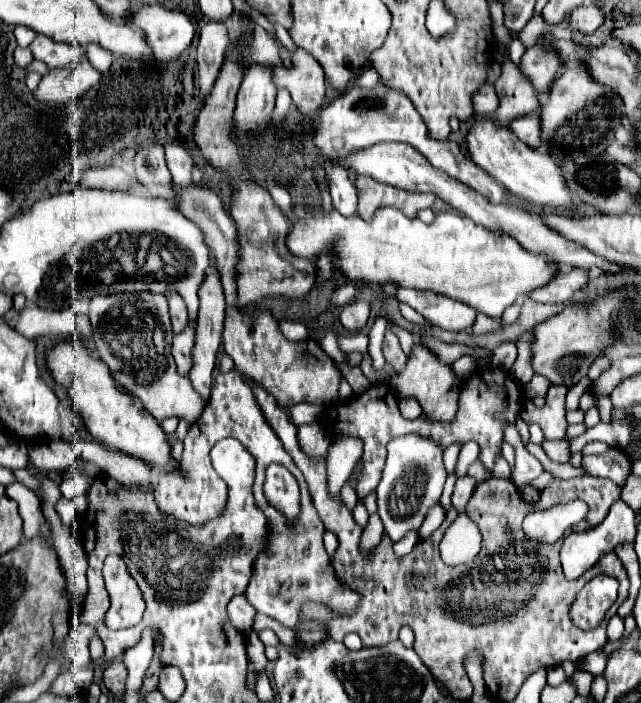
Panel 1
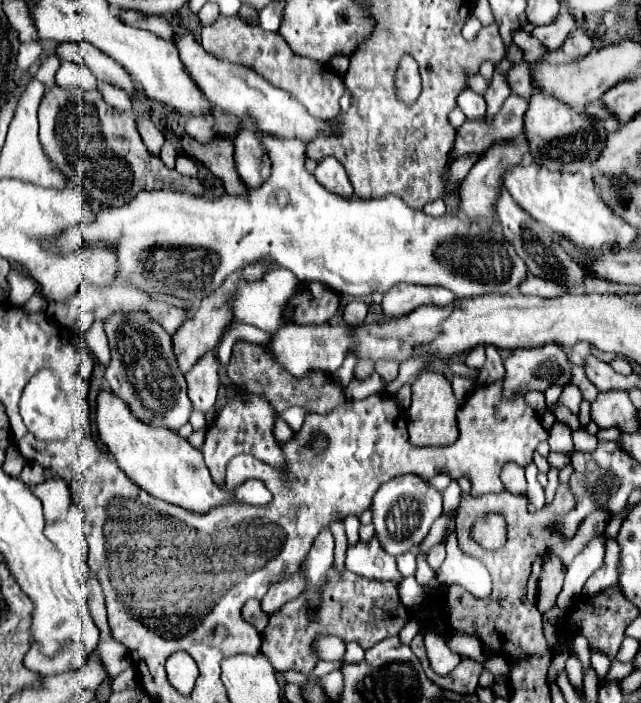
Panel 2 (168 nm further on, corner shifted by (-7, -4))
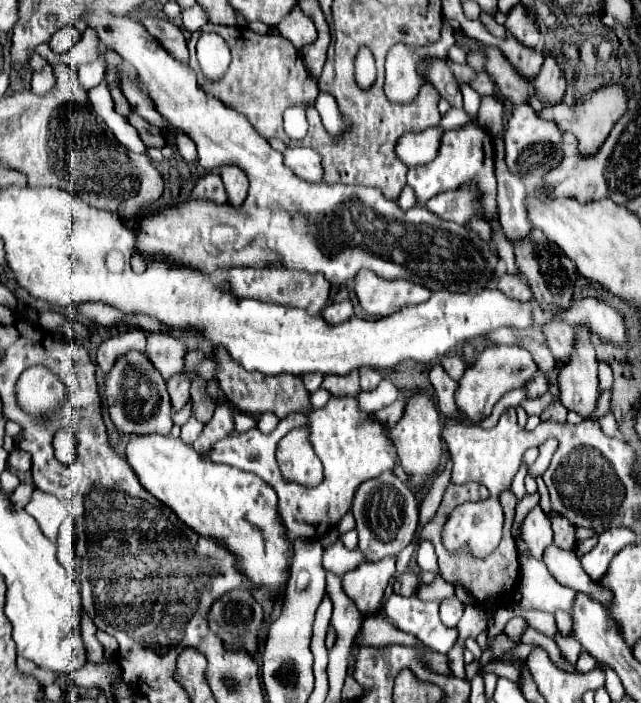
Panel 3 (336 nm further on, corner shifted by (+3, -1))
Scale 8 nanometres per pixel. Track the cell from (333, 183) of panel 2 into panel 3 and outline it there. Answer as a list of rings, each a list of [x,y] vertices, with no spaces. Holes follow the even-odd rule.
[[[292,147],[292,149],[286,149],[282,157],[284,157],[284,165],[292,169],[292,173],[302,181],[310,181],[310,183],[322,181],[322,165],[314,149]]]

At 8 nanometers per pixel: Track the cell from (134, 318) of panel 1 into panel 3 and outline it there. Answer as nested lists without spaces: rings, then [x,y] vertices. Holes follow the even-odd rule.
[[[126,353],[118,359],[116,367],[106,377],[106,401],[110,409],[110,419],[118,425],[122,435],[170,435],[172,429],[172,405],[166,393],[166,381],[150,365],[144,353]]]

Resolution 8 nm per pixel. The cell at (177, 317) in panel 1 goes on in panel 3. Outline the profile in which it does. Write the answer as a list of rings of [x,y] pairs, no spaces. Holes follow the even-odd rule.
[[[80,303],[76,305],[78,313],[82,313],[86,319],[94,319],[102,325],[112,325],[116,319],[124,317],[126,313],[110,307],[110,305],[102,305],[102,303]]]

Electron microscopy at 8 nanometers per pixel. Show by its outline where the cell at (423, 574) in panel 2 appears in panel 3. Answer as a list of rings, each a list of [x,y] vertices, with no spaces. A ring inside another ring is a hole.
[[[490,662],[485,666],[486,672],[495,673],[499,677],[506,677],[520,686],[519,669],[512,664]]]

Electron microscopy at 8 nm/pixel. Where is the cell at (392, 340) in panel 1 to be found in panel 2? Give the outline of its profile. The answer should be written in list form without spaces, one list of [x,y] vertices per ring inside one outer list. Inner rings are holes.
[[[378,360],[376,362],[376,372],[386,380],[394,380],[398,376],[398,362],[392,362],[392,360]]]

